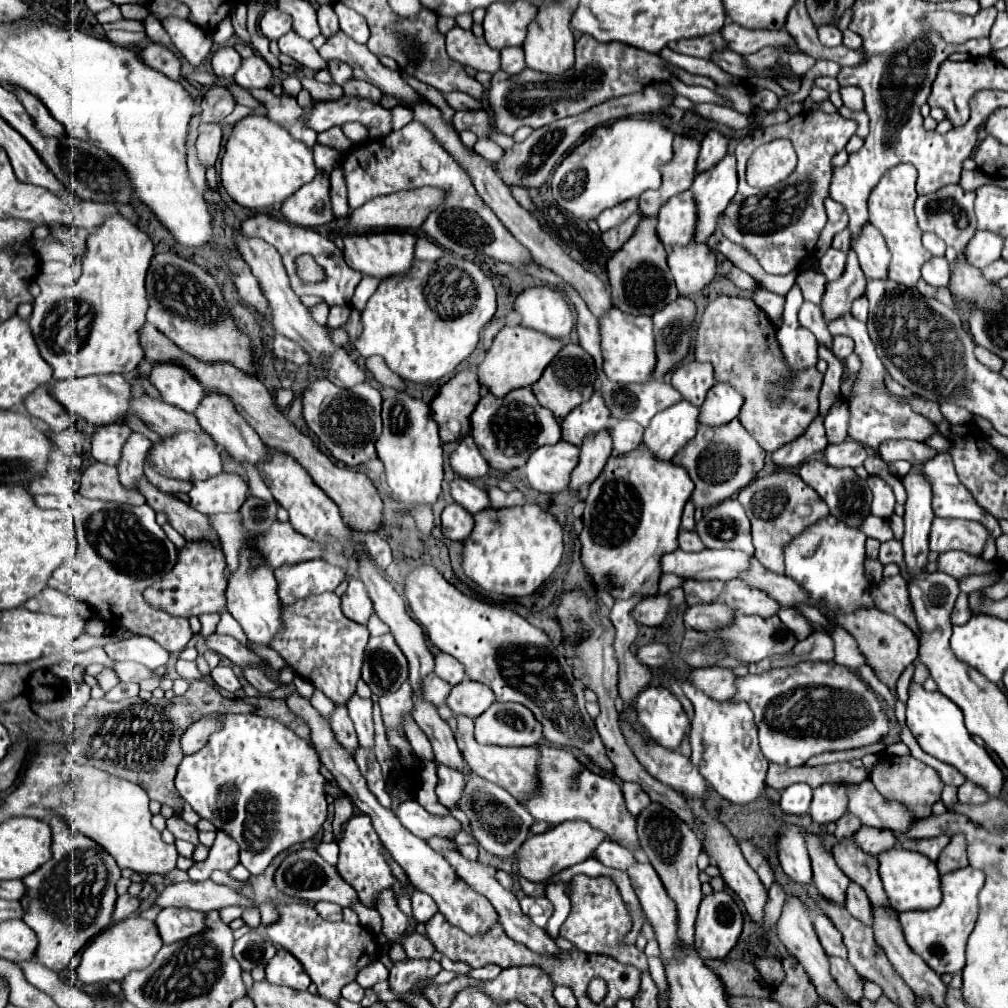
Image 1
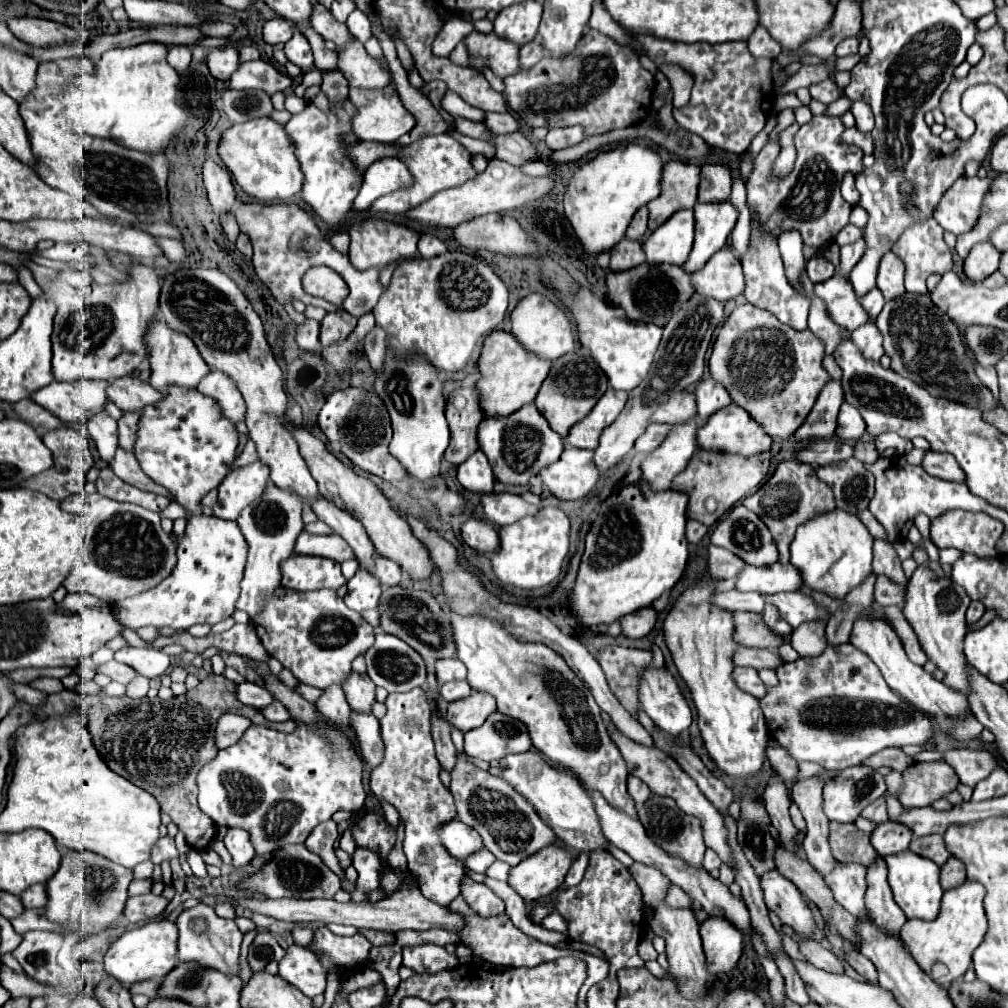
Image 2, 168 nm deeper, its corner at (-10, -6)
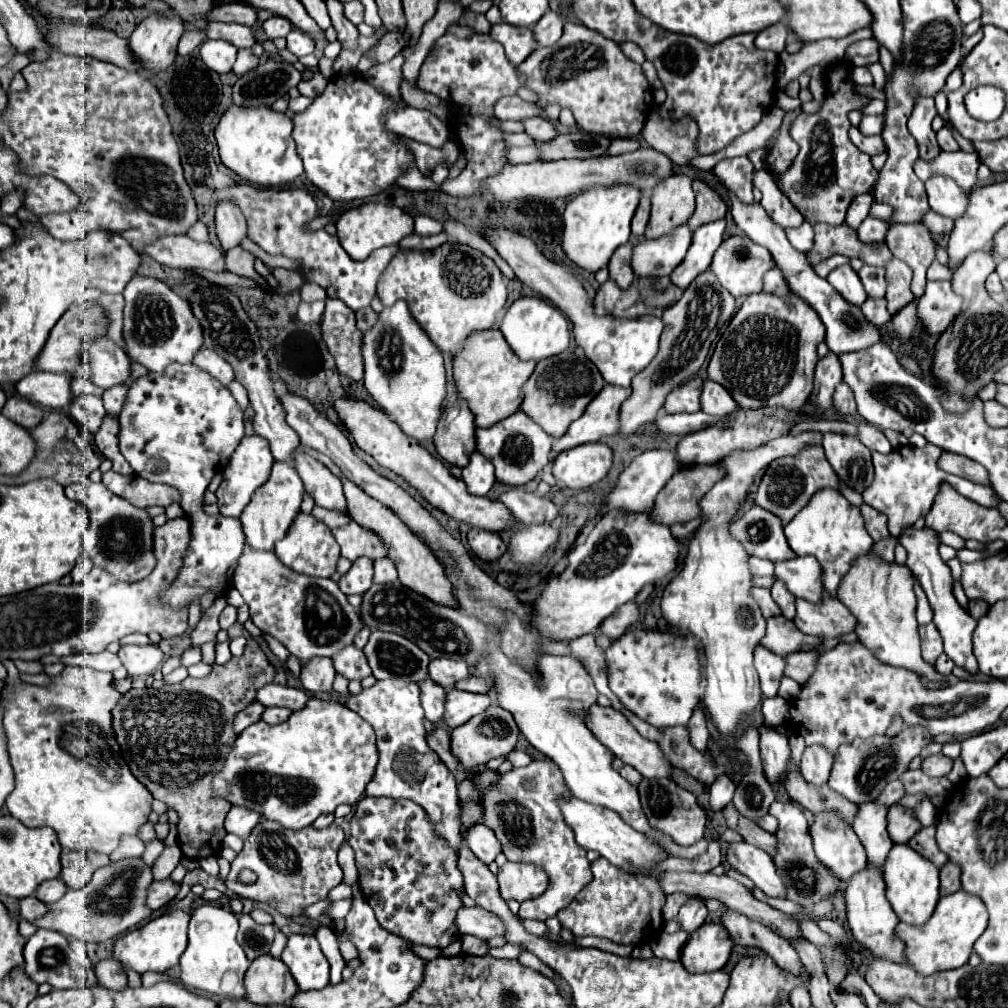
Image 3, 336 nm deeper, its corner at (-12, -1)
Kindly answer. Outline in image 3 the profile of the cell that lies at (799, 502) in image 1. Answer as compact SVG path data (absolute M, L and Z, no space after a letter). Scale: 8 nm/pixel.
M805 447L797 457L775 459L767 467L757 491L751 493L749 497L755 505L775 513L781 519L781 525L785 527L795 517L795 513L801 511L811 501L811 497L825 487L839 491L839 477L831 469L829 461L825 459L825 451L821 447Z

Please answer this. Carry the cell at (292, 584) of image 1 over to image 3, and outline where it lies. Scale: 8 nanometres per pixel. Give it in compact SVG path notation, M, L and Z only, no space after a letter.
M299 513L297 519L293 521L289 533L285 539L275 543L275 555L283 565L289 569L311 575L311 577L331 577L337 571L337 561L339 561L339 545L331 535L331 529L323 523L319 523L313 515Z

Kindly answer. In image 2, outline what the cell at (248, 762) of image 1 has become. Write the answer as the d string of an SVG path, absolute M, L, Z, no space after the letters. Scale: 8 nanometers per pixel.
M321 718L315 726L307 726L301 720L295 722L297 728L289 734L267 726L251 724L241 740L225 750L219 750L217 758L205 764L197 778L199 808L219 826L249 830L255 852L261 858L269 852L279 850L285 844L305 842L309 832L317 824L329 820L337 810L359 812L367 796L361 782L365 762L349 732L325 718Z

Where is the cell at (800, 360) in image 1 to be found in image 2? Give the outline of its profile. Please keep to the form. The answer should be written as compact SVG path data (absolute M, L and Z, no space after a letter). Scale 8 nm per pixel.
M785 230L779 234L779 250L785 262L785 272L789 282L793 284L793 288L797 288L803 294L801 284L797 282L803 266L805 266L805 258L803 258L803 238L799 234L799 230Z

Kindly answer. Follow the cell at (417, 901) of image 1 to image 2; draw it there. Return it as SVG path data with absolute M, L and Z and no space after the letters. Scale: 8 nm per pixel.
M415 688L411 692L405 694L389 694L385 700L387 706L387 714L379 720L381 724L381 738L385 744L383 750L383 762L379 766L373 768L371 772L371 792L375 794L375 798L379 802L389 802L397 808L403 824L405 824L405 840L403 840L403 852L407 856L409 862L409 870L413 874L417 874L421 878L421 892L425 898L433 900L433 902L441 902L443 906L451 904L451 900L461 892L461 878L465 872L465 864L457 858L453 858L447 848L441 844L437 830L441 826L445 826L447 822L457 818L457 810L453 804L453 796L449 794L449 790L445 788L445 784L439 778L439 760L435 758L435 748L433 748L433 738L429 734L429 700L423 688Z

